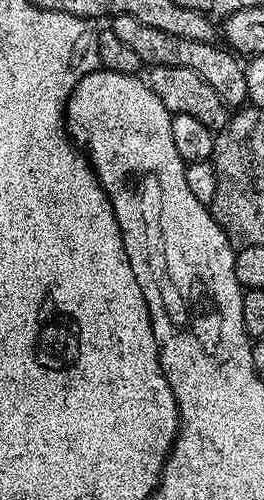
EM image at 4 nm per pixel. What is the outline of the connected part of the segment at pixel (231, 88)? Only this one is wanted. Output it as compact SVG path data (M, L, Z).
M133 16L111 17L110 30L118 34L119 40L126 42L126 46L131 46L145 65L161 64L194 70L194 74L198 74L203 80L210 82L210 86L214 86L218 98L222 98L222 102L228 105L229 109L239 109L247 101L244 64L236 61L239 59L227 47L216 48L215 43L190 42L186 38L174 38L170 34L162 34L162 30L154 30L154 26L146 26L138 22L138 18Z

